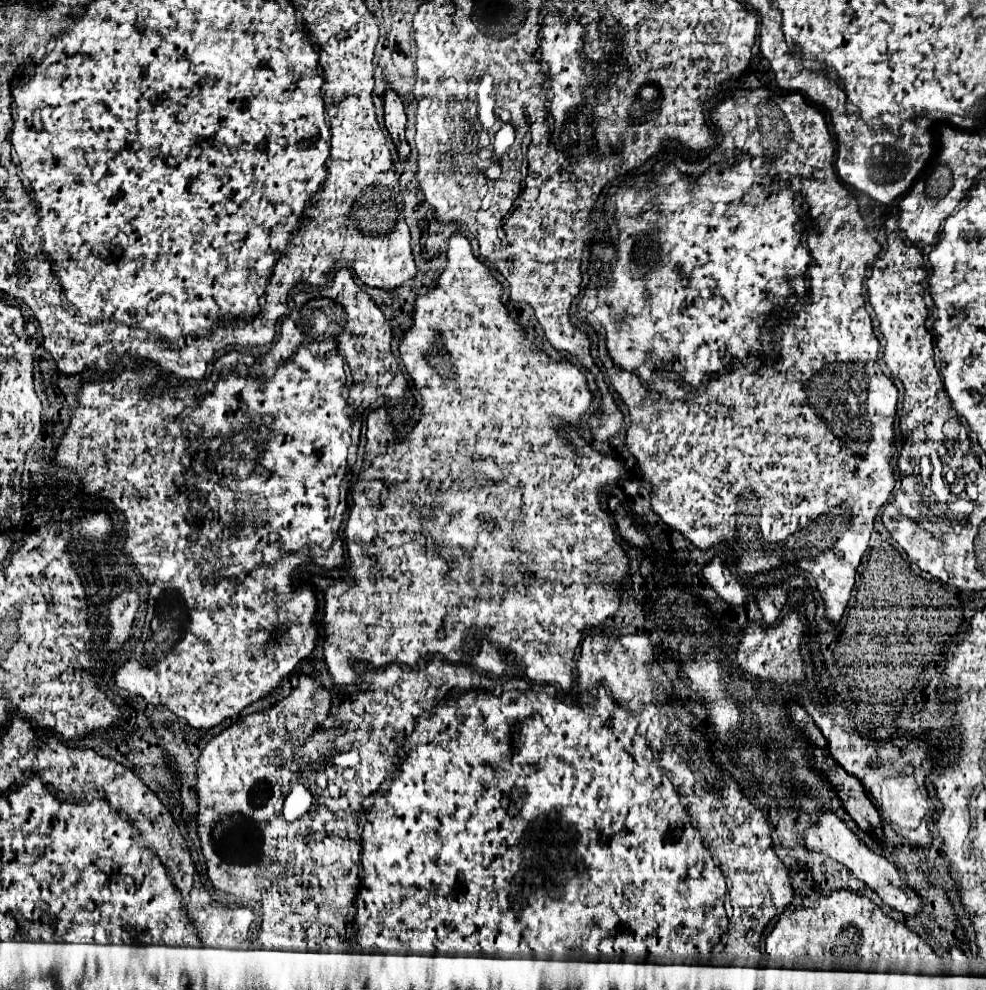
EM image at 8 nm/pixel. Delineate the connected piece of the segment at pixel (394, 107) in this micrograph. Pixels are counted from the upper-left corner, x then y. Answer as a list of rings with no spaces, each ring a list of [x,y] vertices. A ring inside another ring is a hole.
[[[387,90],[383,94],[383,104],[385,104],[385,126],[387,126],[395,146],[399,150],[399,156],[405,158],[409,154],[409,144],[405,140],[407,118],[405,118],[403,102],[401,102],[401,98],[393,90]]]

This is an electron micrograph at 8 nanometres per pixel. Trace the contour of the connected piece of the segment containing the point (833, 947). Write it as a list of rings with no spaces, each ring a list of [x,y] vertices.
[[[835,890],[829,896],[821,896],[817,902],[813,902],[813,906],[807,908],[797,908],[793,912],[787,914],[787,910],[779,916],[779,922],[775,924],[775,928],[767,934],[765,938],[765,952],[767,952],[767,966],[771,968],[809,968],[809,970],[865,970],[865,972],[909,972],[909,974],[941,974],[941,958],[933,952],[933,948],[921,938],[917,936],[913,930],[905,928],[901,922],[895,922],[891,916],[887,916],[879,906],[875,906],[867,896],[857,894],[853,890]]]

